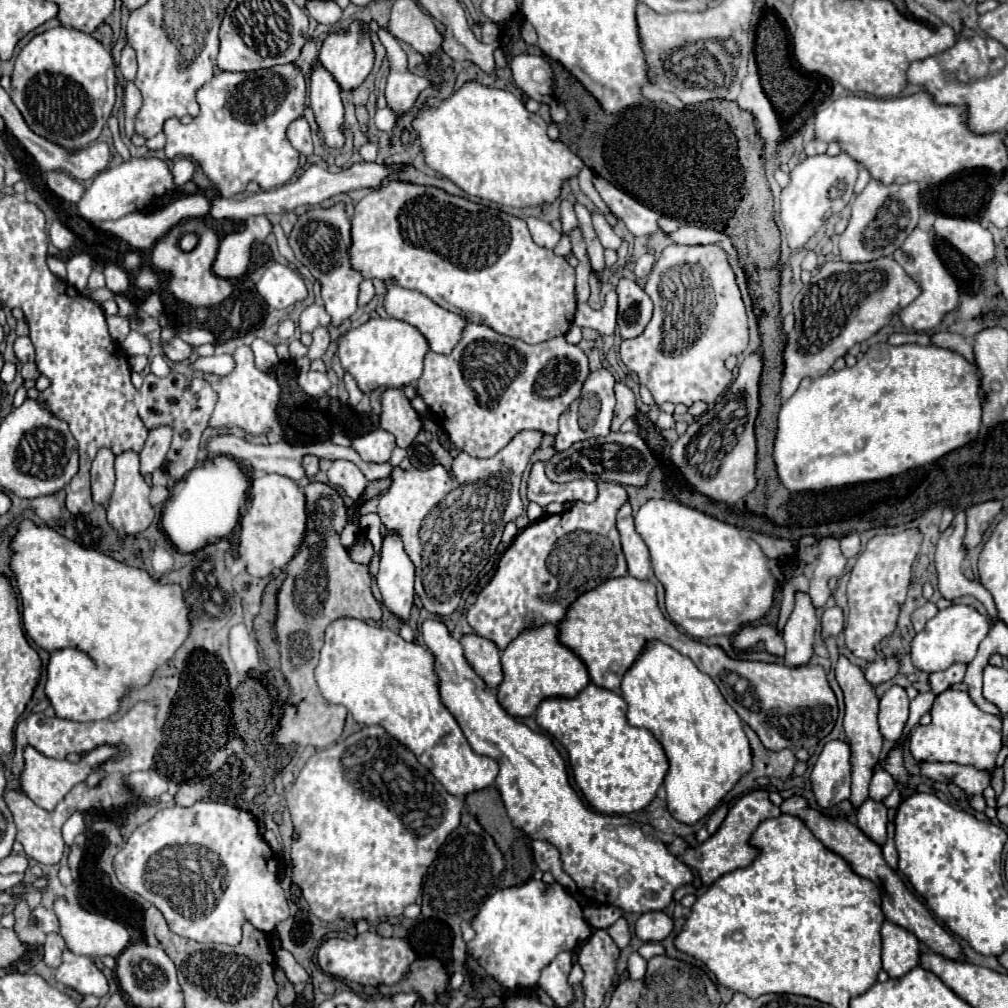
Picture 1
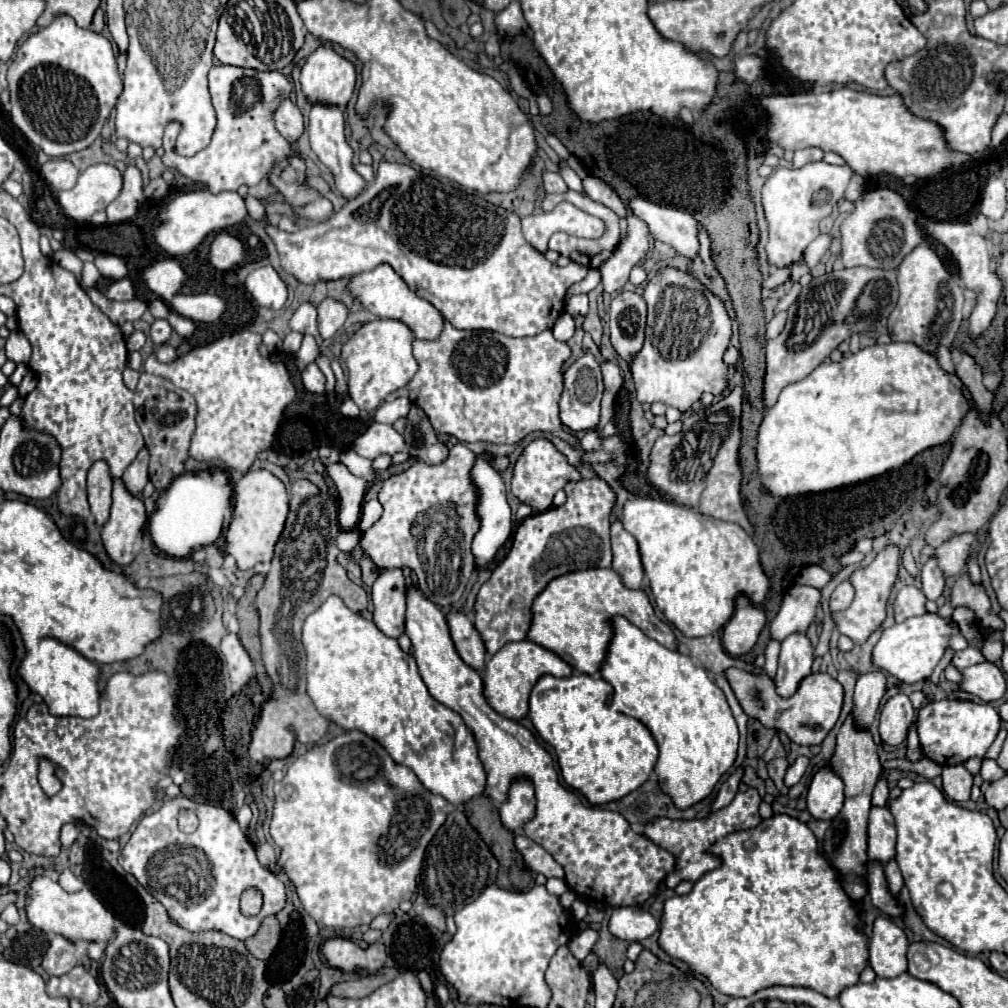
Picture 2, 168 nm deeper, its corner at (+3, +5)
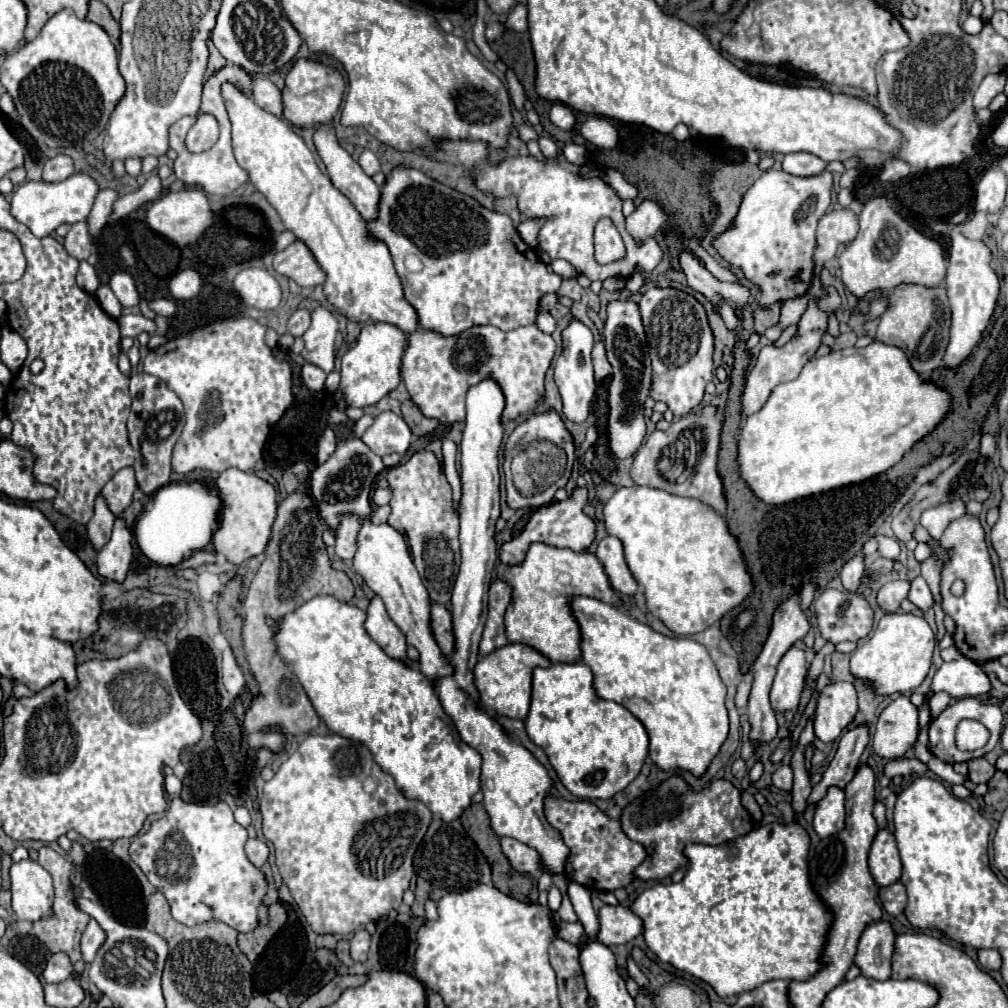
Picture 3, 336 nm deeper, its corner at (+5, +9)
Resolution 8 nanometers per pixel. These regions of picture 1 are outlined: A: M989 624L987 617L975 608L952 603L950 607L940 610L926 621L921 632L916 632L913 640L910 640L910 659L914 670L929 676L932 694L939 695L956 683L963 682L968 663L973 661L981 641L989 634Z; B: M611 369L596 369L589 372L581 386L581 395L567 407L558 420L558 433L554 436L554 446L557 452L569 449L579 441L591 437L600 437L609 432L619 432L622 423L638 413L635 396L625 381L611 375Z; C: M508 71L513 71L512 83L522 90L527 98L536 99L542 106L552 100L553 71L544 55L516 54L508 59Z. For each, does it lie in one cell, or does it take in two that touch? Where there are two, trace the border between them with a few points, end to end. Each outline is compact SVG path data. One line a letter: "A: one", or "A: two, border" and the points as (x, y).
A: two, border (967, 663), (953, 662), (948, 667), (928, 675)
B: two, border (618, 378), (613, 385), (615, 403), (609, 427), (611, 431)
C: one

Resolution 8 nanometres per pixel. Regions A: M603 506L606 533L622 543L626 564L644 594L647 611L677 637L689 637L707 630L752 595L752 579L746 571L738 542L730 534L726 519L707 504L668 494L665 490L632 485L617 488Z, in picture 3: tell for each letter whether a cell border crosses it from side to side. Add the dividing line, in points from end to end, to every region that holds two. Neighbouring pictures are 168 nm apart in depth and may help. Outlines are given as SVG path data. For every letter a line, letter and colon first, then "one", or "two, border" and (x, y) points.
A: one

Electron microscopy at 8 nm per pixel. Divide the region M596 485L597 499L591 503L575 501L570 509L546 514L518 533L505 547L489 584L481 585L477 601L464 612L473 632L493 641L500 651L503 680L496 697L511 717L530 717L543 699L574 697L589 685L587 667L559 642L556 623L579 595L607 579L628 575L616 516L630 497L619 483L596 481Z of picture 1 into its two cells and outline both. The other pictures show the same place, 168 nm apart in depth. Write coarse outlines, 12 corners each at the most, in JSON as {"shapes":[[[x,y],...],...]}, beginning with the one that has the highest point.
{"shapes":[[[624,486],[546,514],[464,612],[500,652],[628,575]],[[557,624],[526,629],[500,652],[497,702],[530,717],[543,699],[589,685]]]}

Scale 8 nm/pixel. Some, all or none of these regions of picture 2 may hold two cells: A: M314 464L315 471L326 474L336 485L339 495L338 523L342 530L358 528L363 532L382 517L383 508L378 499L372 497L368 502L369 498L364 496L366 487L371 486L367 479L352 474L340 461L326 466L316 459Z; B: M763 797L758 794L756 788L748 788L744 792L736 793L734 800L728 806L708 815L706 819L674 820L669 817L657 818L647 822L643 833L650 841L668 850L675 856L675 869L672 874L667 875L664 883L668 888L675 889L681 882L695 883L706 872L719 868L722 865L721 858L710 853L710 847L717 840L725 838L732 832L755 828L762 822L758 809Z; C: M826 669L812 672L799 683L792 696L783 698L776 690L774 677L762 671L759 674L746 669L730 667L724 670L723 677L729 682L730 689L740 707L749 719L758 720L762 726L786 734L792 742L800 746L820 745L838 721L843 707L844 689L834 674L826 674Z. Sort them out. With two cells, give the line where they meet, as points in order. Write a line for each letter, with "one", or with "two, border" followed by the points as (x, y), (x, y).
A: two, border (366, 499), (360, 504), (356, 527)
B: one
C: one

